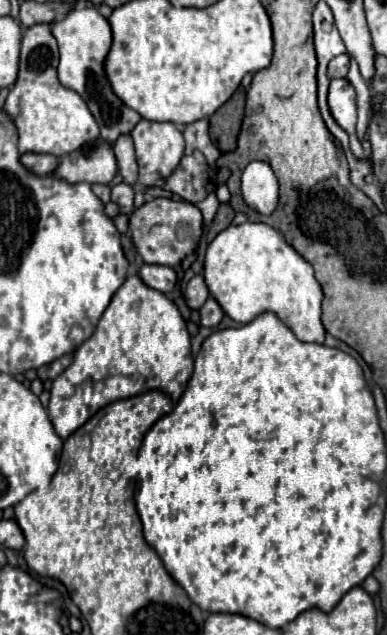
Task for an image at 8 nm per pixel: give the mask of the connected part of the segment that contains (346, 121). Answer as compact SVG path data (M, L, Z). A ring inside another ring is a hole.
M332 80L328 90L328 106L334 120L349 134L350 148L359 160L368 160L361 141L356 135L356 94L348 80Z

